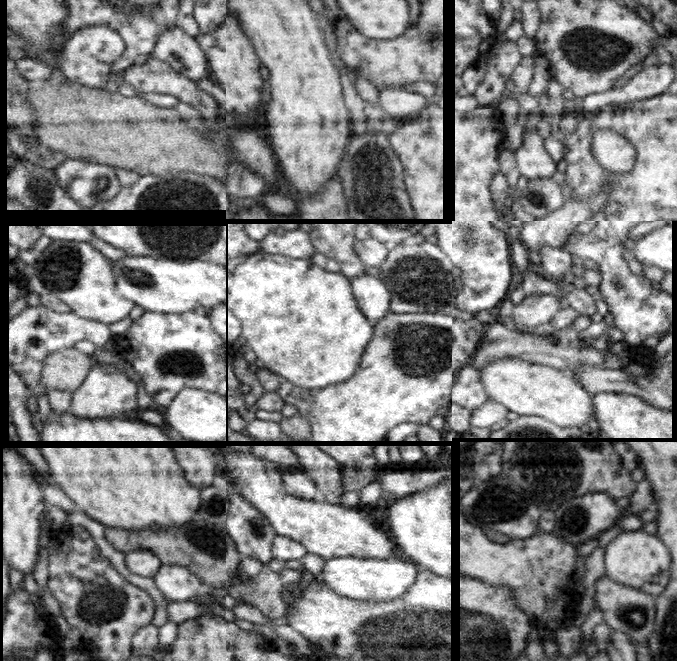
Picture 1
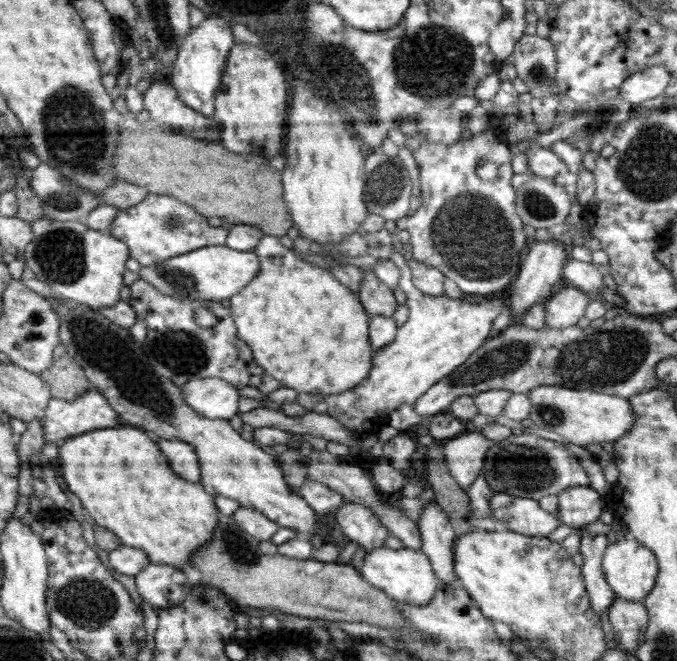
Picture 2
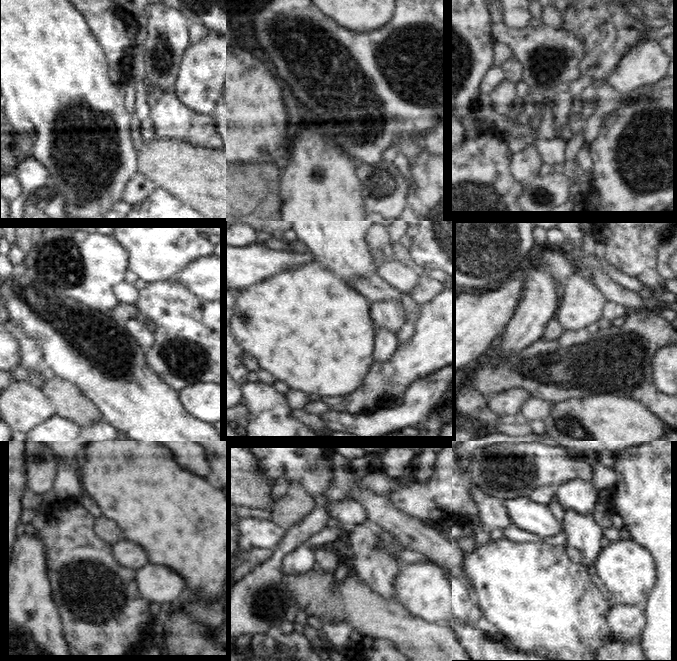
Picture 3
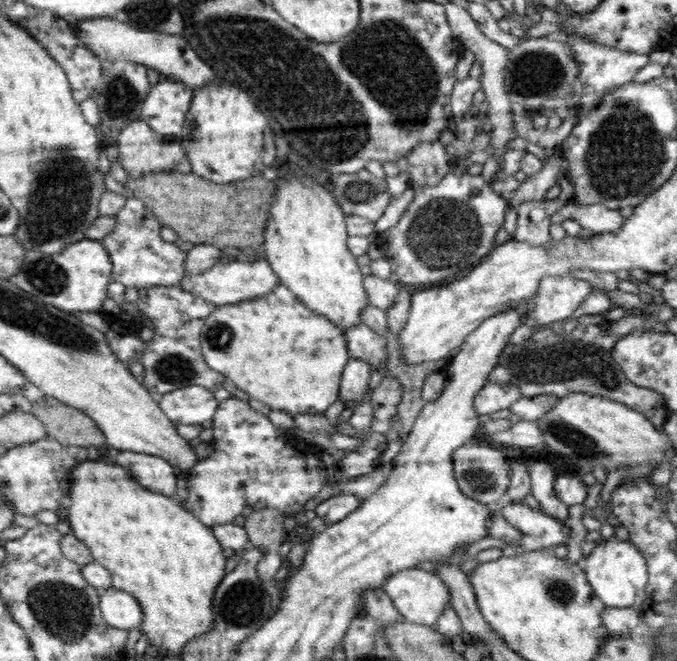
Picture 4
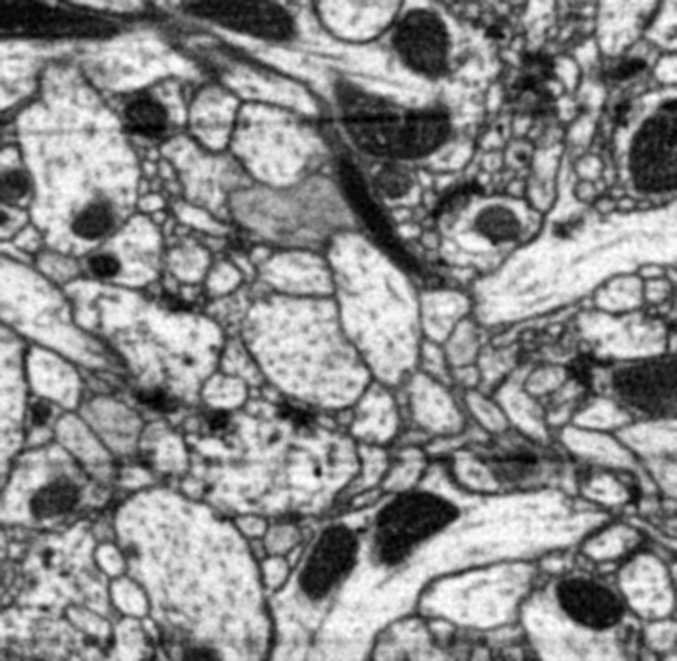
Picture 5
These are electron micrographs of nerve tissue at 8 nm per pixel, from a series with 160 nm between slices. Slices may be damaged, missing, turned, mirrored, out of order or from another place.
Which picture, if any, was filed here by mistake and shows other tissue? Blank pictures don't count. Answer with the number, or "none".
none

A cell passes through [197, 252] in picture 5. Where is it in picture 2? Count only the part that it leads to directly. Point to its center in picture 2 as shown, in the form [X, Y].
[162, 227]

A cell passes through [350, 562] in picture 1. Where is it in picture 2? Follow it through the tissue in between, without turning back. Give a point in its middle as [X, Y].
[406, 575]

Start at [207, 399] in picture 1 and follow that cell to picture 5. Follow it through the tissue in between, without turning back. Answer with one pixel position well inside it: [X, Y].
[225, 392]

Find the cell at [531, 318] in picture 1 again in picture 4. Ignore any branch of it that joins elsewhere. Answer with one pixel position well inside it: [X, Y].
[556, 299]

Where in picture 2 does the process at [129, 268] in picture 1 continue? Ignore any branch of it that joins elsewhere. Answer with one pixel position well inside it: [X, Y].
[211, 274]

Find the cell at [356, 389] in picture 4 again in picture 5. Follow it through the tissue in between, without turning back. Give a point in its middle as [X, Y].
[377, 421]

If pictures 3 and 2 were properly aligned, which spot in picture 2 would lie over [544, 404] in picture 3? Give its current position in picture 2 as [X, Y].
[540, 402]

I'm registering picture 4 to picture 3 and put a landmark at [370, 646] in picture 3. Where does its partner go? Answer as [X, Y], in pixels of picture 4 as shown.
[349, 646]

